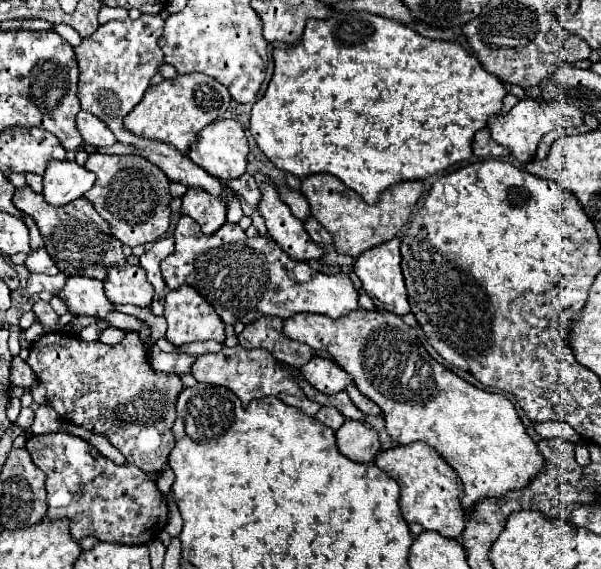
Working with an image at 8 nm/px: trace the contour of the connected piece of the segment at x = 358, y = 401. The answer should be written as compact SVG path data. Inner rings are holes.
M350 382L348 386L346 386L346 392L348 392L348 396L350 396L350 400L356 404L356 408L358 410L362 410L366 416L368 414L382 414L382 410L380 410L380 406L376 406L370 398L366 398L358 388L356 388L356 384L354 382Z

